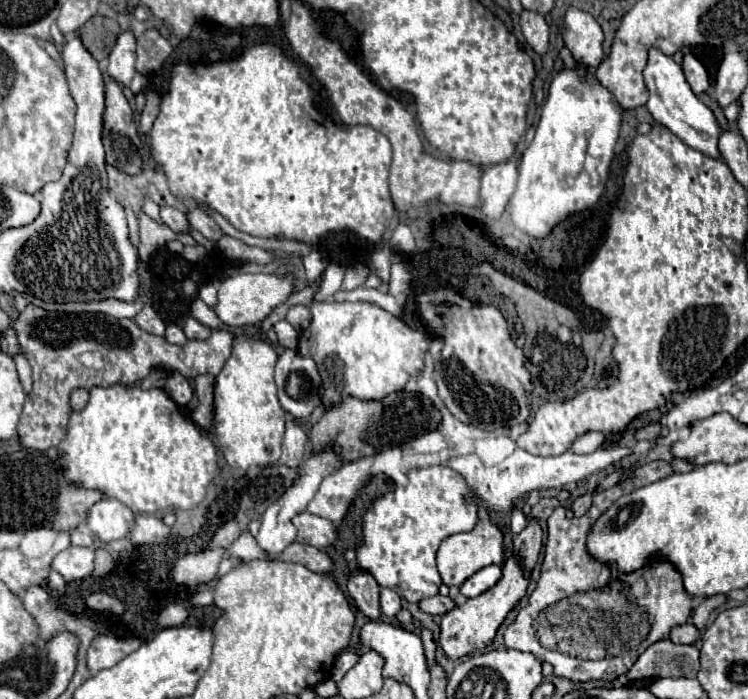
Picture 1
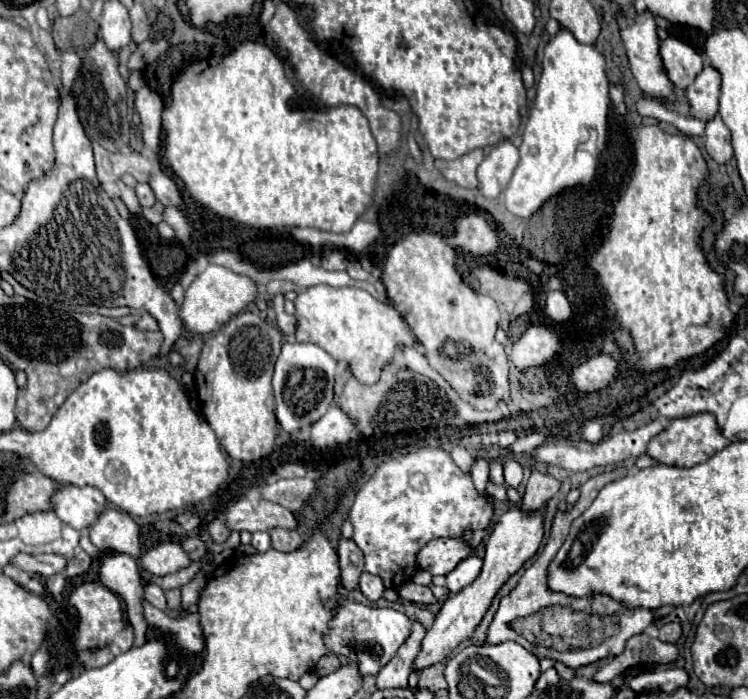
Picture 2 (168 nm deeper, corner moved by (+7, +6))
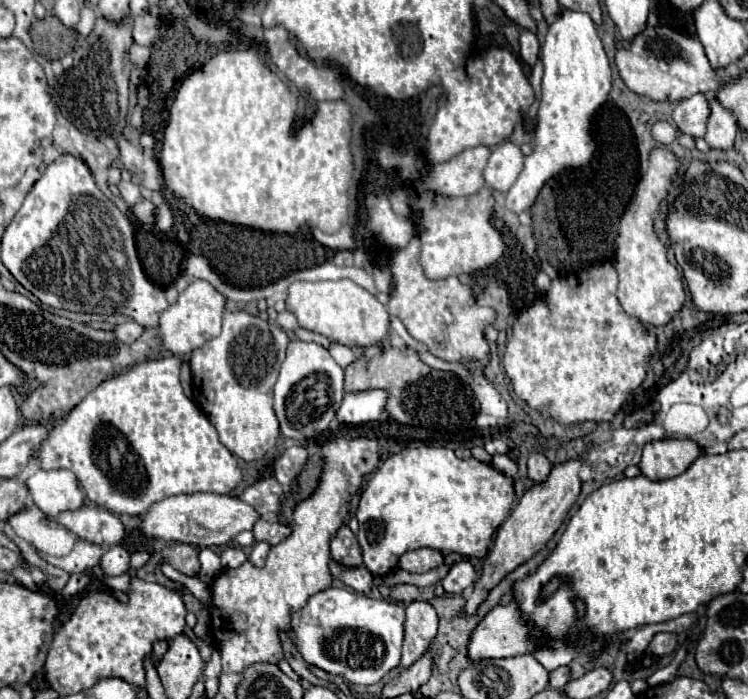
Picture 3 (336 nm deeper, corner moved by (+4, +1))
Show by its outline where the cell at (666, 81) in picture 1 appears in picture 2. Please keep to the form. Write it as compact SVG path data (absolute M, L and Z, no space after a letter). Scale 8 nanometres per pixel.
M620 9L616 13L616 23L618 23L618 29L620 29L620 37L622 37L622 43L626 47L626 53L628 53L628 59L630 59L630 69L640 85L642 91L646 91L648 95L656 97L656 99L674 99L672 95L672 83L668 83L668 77L664 75L664 67L660 67L660 55L658 55L658 49L660 49L660 39L656 35L656 23L654 23L654 17L652 13L648 11L642 11L642 13L636 13L634 17L628 17L624 9Z

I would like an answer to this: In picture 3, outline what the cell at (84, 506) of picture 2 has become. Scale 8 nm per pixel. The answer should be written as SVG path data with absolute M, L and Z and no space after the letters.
M37 470L25 480L31 500L47 514L59 516L59 512L71 512L71 508L83 508L87 494L79 488L73 472L67 470Z

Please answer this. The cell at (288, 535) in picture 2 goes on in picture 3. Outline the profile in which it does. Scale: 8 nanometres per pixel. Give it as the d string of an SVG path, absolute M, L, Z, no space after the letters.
M257 520L257 524L253 526L253 534L255 540L263 540L269 542L271 546L283 542L287 536L291 536L291 528L287 524L279 524L279 522L267 522L267 520Z

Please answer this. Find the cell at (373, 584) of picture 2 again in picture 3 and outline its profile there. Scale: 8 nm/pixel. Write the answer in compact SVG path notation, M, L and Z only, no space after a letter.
M331 560L331 572L333 576L339 576L347 586L351 586L355 592L371 592L373 588L373 576L367 572L365 566L357 566L357 568L343 568L337 562Z

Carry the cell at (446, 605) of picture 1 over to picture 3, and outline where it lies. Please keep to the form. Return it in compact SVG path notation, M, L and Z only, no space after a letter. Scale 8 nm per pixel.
M395 584L391 588L391 596L397 600L397 602L403 602L403 604L411 604L415 600L421 600L421 592L417 586L411 586L411 584Z

